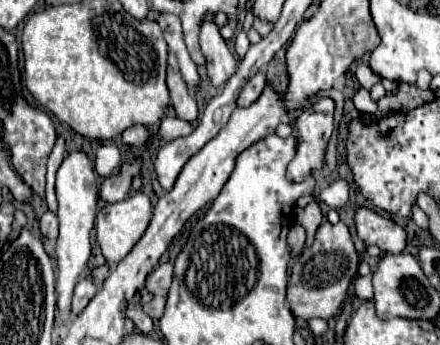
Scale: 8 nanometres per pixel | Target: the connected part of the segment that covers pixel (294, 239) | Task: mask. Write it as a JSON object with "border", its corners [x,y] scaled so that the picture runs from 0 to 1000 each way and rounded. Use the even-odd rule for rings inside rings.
{"border":[[[668,649],[655,672],[655,713],[659,713],[659,730],[664,742],[677,742],[686,730],[686,719],[693,716],[695,672],[682,649]]]}

